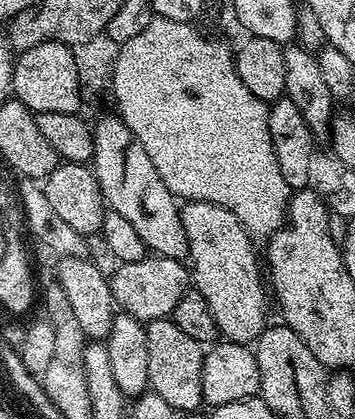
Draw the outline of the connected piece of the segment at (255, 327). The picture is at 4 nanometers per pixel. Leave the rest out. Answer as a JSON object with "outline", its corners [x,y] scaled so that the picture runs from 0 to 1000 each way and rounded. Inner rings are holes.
{"outline":[[[580,480],[521,482],[507,494],[507,525],[530,578],[535,666],[580,728],[592,728],[611,792],[645,819],[707,821],[749,778],[744,740],[755,733],[744,716],[749,675],[732,668],[738,628],[721,621],[710,594],[715,575],[701,568],[670,518],[659,518],[648,499],[625,499],[625,489]]]}

